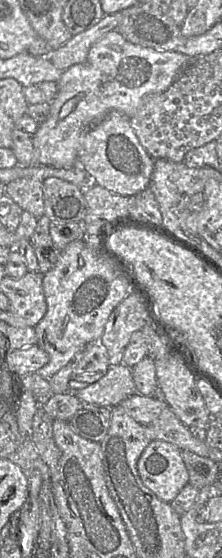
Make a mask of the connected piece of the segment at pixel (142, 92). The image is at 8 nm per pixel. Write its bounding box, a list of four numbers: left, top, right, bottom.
[33,31,190,168]

